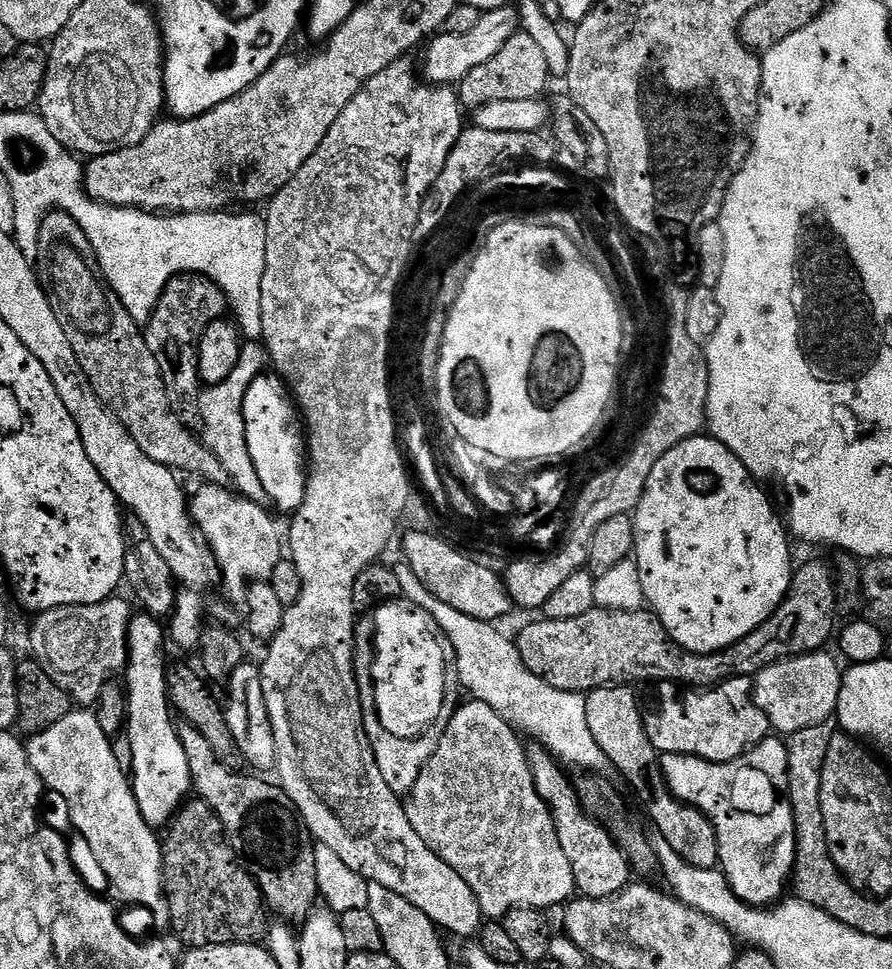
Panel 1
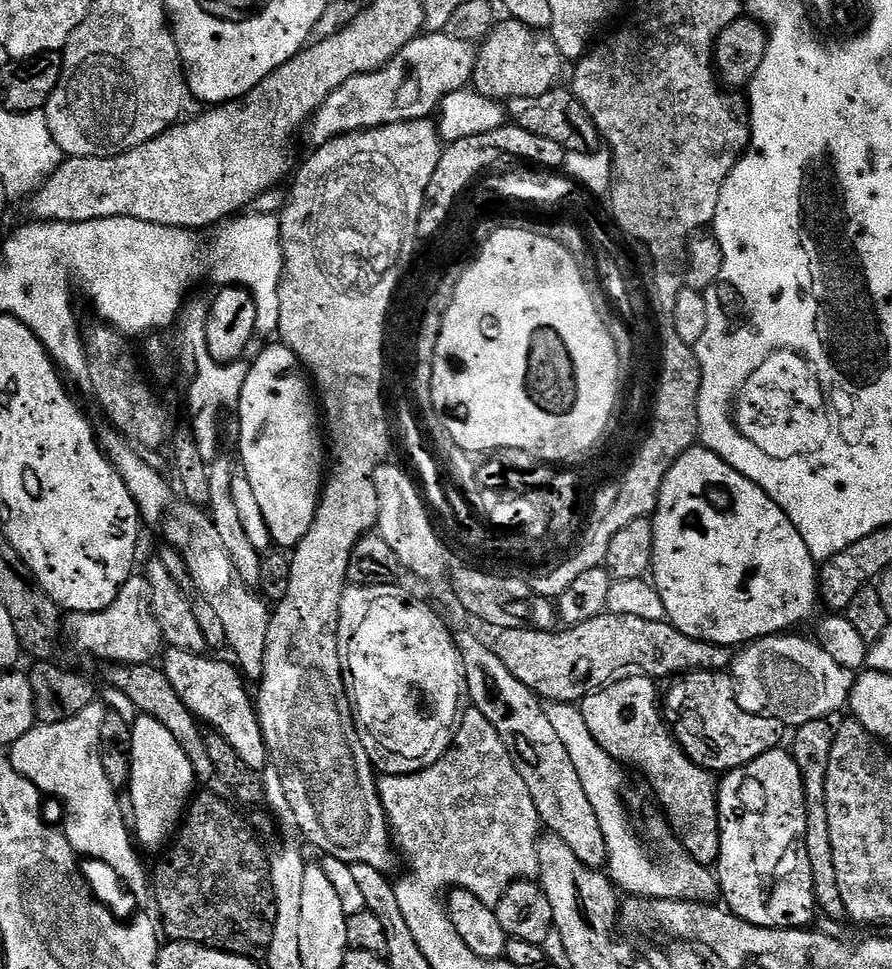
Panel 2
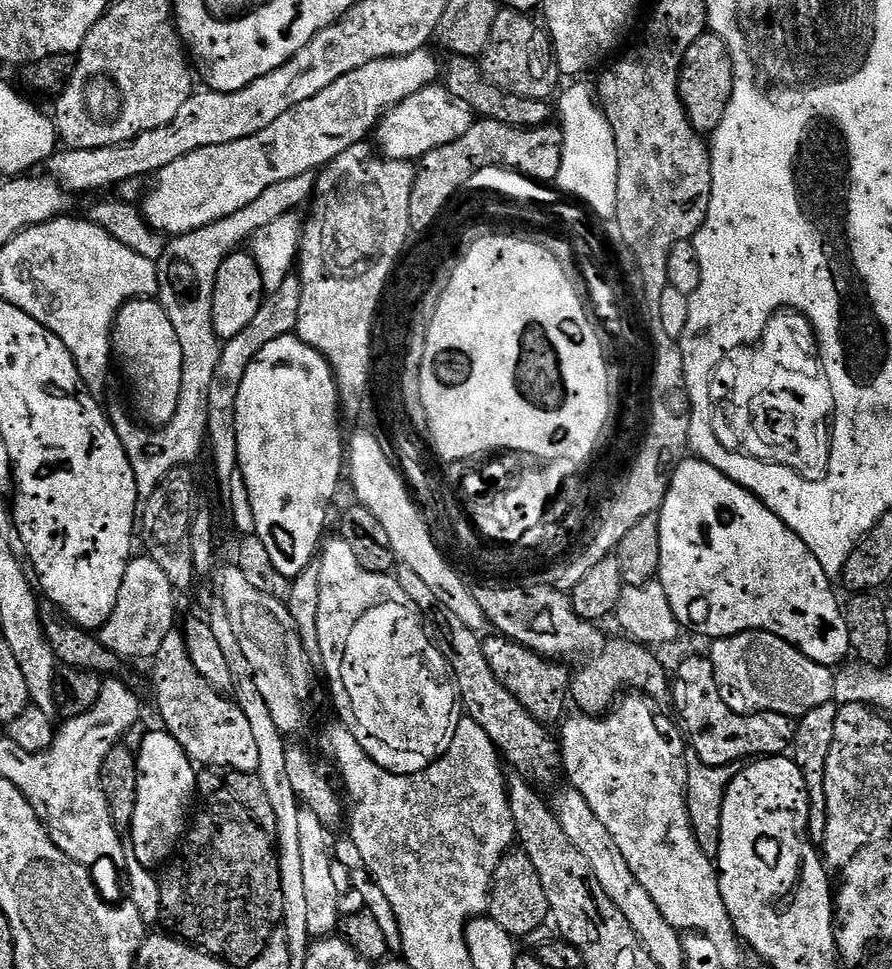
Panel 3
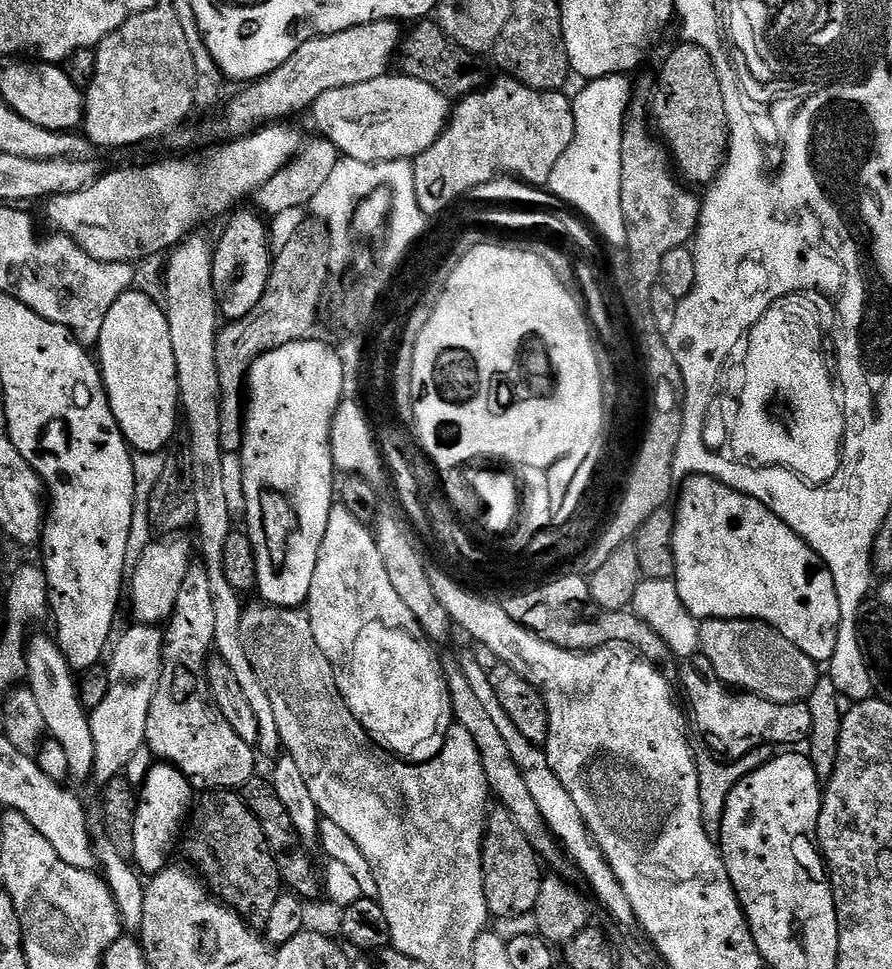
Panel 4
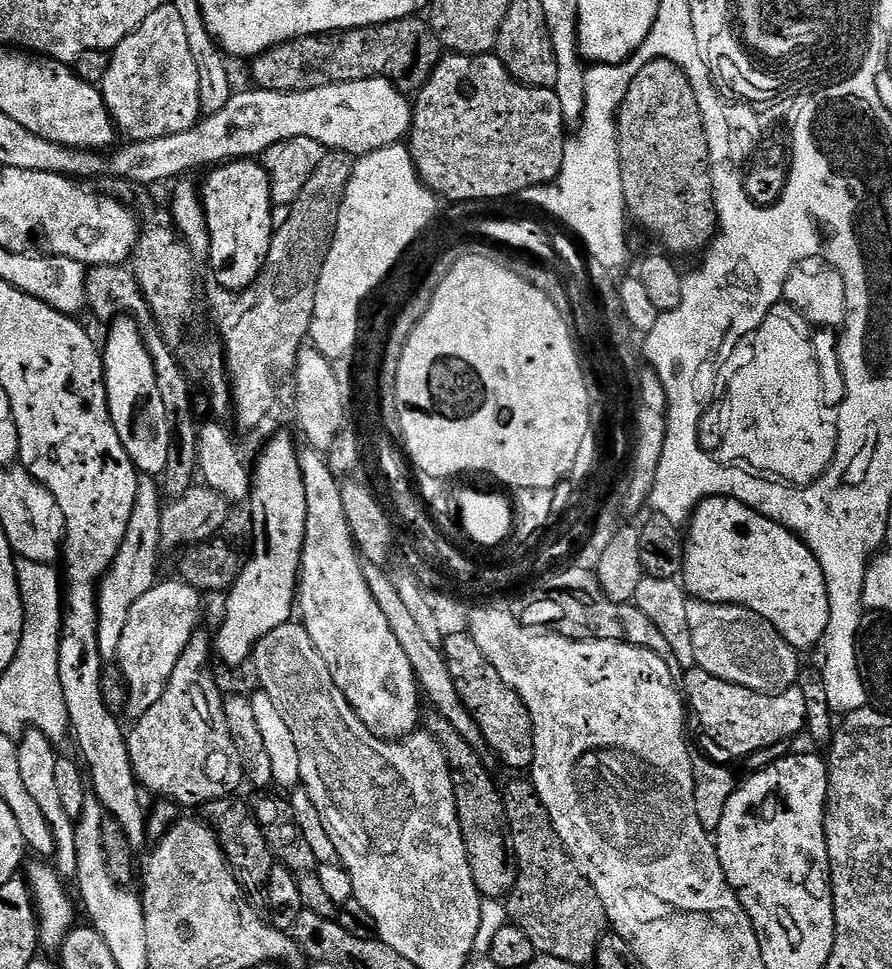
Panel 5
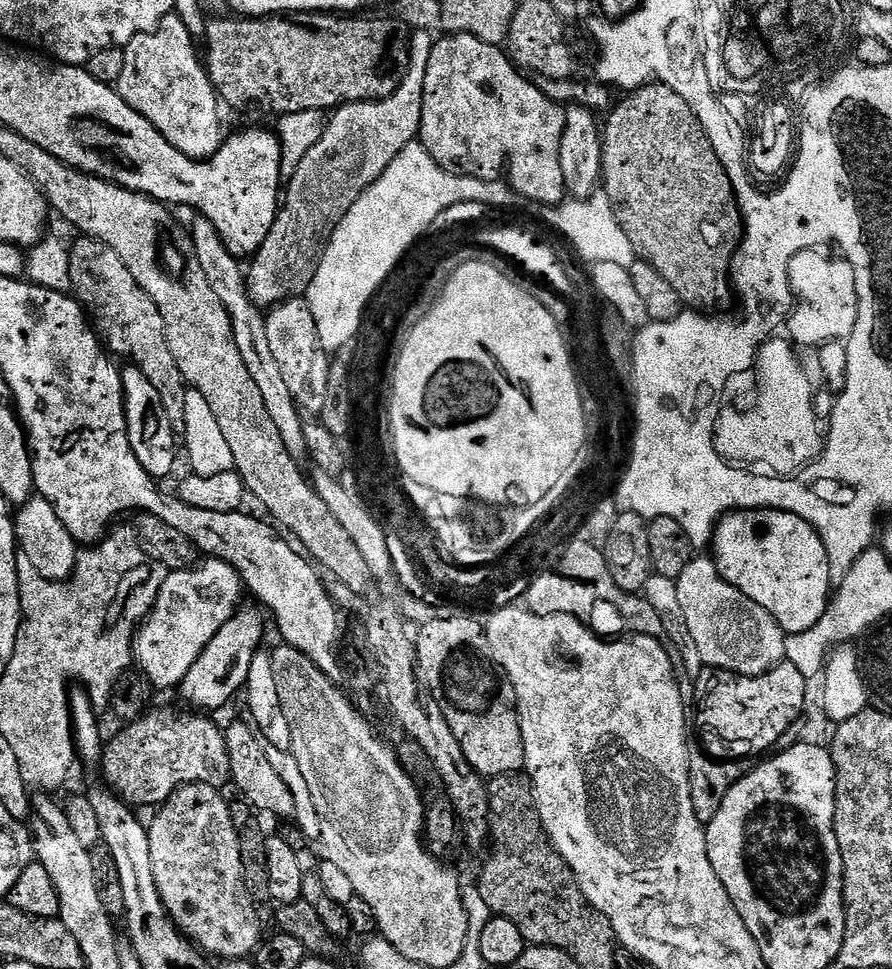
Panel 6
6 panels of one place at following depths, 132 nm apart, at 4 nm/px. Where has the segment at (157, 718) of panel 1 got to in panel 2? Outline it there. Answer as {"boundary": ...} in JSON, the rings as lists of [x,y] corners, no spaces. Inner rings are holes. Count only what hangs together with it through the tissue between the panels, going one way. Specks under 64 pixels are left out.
{"boundary":[[[143,714],[135,718],[137,720],[131,721],[132,778],[130,781],[130,793],[132,792],[130,816],[134,821],[134,840],[145,853],[146,851],[159,853],[177,835],[198,781],[190,766],[190,758],[186,758],[182,746],[174,742],[174,734],[170,734],[170,730],[166,730],[166,726],[162,726],[162,722],[154,718]]]}

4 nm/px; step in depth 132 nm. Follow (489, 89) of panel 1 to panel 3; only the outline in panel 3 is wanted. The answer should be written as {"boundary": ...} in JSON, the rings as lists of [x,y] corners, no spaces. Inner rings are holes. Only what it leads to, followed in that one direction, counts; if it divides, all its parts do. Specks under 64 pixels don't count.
{"boundary":[[[501,7],[494,18],[494,30],[490,30],[490,42],[482,57],[482,67],[491,84],[519,96],[548,100],[551,92],[555,93],[562,84],[560,63],[552,49],[548,25],[531,12],[519,12],[510,7]]]}

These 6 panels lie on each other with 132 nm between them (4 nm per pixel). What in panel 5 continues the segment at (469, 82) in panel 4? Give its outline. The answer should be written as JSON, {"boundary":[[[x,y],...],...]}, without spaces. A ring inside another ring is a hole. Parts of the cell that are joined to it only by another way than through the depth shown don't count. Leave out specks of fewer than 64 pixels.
{"boundary":[[[407,16],[401,20],[391,20],[385,24],[372,24],[368,28],[352,28],[348,32],[334,32],[323,36],[299,36],[296,40],[287,40],[285,44],[274,46],[270,50],[266,50],[260,56],[255,57],[251,61],[252,64],[252,84],[258,88],[266,90],[274,90],[275,92],[301,92],[307,88],[317,88],[323,84],[341,84],[342,82],[350,82],[351,80],[389,80],[393,86],[399,88],[405,94],[415,94],[419,92],[422,85],[430,78],[430,74],[436,69],[436,64],[442,58],[442,45],[440,39],[434,34],[431,23],[427,19],[420,20],[416,16]]]}

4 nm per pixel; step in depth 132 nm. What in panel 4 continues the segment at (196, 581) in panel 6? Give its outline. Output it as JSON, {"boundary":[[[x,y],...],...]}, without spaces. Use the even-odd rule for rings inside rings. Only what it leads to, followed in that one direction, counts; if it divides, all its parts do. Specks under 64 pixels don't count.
{"boundary":[[[133,623],[111,645],[106,660],[108,689],[106,698],[91,709],[88,721],[94,734],[94,766],[97,777],[111,778],[123,773],[124,767],[139,754],[146,744],[146,718],[154,698],[156,683],[160,681],[164,633],[151,624]]]}

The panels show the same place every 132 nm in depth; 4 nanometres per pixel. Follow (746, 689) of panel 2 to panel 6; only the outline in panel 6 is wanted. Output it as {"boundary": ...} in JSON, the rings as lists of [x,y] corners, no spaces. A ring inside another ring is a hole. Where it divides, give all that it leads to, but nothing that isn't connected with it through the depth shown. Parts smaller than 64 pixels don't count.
{"boundary":[[[697,555],[675,580],[678,586],[678,602],[682,606],[683,616],[686,617],[686,627],[690,629],[690,638],[694,638],[694,646],[698,646],[698,654],[702,654],[702,662],[709,668],[721,668],[743,676],[761,676],[785,663],[786,633],[780,629],[776,619],[766,610],[762,610],[758,602],[750,602],[746,594],[730,586],[730,582],[726,582],[718,574],[715,559],[705,556]]]}

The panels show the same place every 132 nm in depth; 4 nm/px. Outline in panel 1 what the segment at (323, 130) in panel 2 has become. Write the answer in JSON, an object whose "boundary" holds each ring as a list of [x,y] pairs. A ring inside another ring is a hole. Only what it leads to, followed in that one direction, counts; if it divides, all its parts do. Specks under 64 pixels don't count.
{"boundary":[[[505,6],[498,10],[481,12],[474,30],[466,34],[450,34],[444,32],[431,37],[427,45],[428,53],[424,56],[424,68],[422,64],[422,76],[427,83],[433,86],[456,86],[460,81],[470,74],[470,70],[482,66],[482,62],[490,62],[514,34],[521,31],[520,16],[517,9],[512,6]]]}

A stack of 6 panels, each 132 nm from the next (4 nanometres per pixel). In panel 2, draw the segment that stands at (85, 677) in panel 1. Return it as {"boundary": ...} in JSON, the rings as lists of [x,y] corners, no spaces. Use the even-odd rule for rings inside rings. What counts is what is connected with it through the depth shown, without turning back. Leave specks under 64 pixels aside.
{"boundary":[[[143,574],[129,576],[118,590],[118,598],[102,610],[67,613],[62,620],[62,636],[74,651],[96,660],[109,660],[112,666],[153,663],[161,655],[162,637],[152,613],[148,579]]]}

